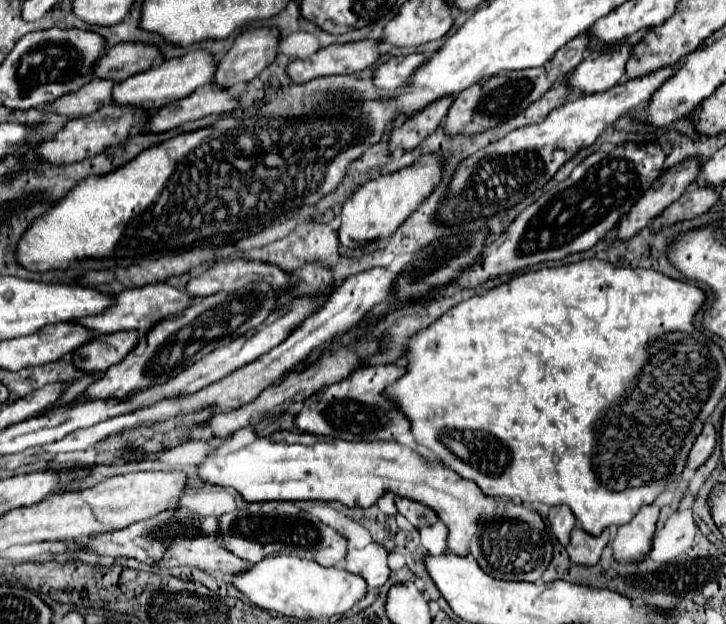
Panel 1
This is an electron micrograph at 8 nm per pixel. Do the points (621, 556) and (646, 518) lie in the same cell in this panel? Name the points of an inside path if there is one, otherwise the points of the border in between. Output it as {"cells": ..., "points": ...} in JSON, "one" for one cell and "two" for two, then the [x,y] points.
{"cells":"one","points":[[645,534]]}

